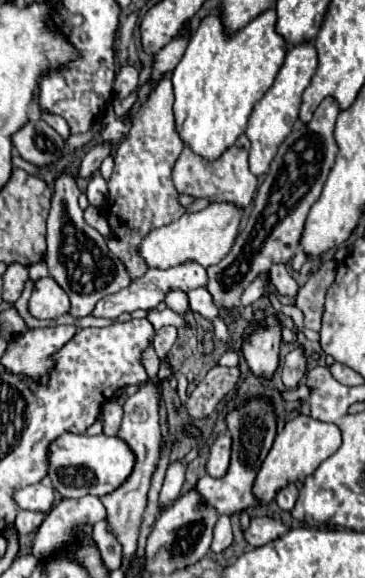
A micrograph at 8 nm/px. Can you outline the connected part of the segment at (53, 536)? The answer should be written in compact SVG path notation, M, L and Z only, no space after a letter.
M86 495L79 499L61 499L61 503L49 511L45 521L37 529L31 553L37 559L53 555L55 551L63 549L67 543L73 541L71 529L75 525L85 525L85 523L95 525L105 515L107 513L99 497Z

